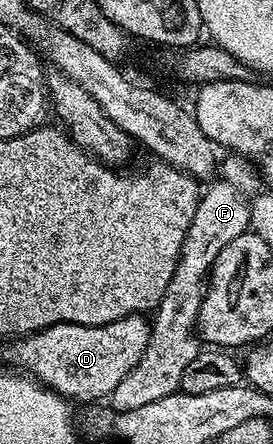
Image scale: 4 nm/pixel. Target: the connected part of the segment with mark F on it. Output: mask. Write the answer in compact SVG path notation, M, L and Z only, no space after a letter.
M230 154L226 158L221 161L218 177L207 185L201 195L198 210L183 239L174 277L166 286L162 302L154 310L146 350L142 358L138 358L138 366L134 366L134 370L130 370L130 374L126 374L126 378L114 386L110 404L117 412L139 410L141 406L150 406L150 402L158 402L158 398L166 398L180 391L186 365L202 351L202 341L196 331L207 276L222 248L251 227L249 210L254 190L254 166L243 156Z

